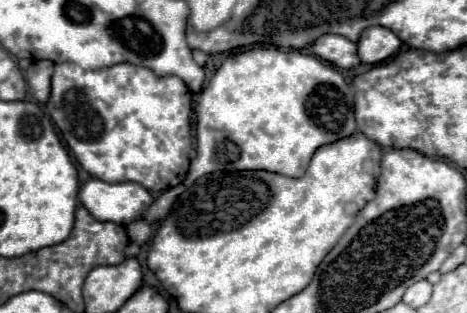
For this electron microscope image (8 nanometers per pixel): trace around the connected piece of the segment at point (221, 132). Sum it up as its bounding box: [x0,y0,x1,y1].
[183,45,357,188]

